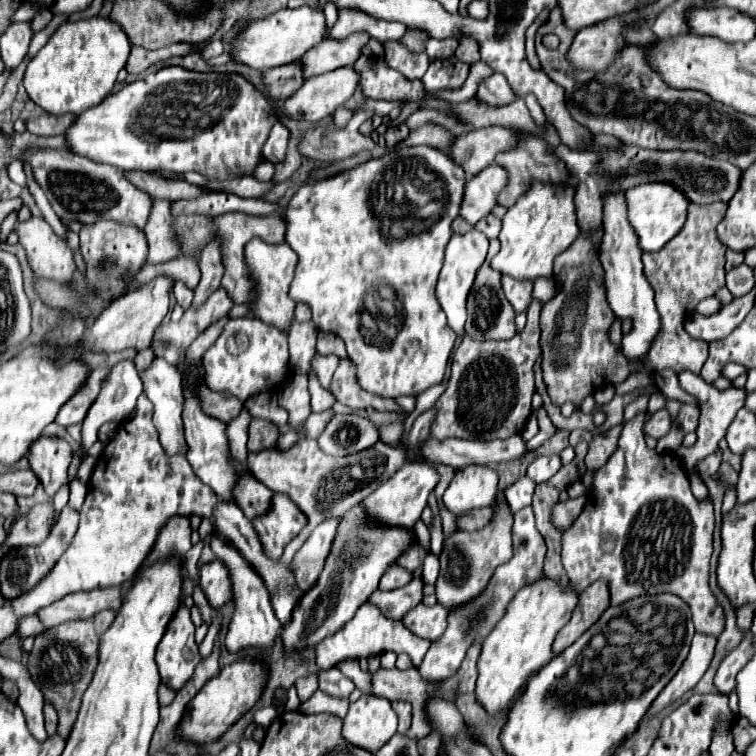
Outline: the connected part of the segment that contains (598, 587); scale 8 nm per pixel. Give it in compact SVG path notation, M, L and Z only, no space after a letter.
M594 582L584 592L580 592L580 602L570 618L570 622L558 632L554 640L554 656L562 654L568 646L572 646L610 606L610 588L606 582Z

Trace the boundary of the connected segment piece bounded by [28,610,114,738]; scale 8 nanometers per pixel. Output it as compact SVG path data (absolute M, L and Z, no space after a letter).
M104 610L88 620L74 620L64 622L60 626L48 628L42 636L34 640L34 648L28 654L28 670L34 684L42 690L44 698L56 708L60 722L58 722L58 736L68 738L80 708L80 698L88 688L94 668L98 664L98 636L108 630L114 620L114 612Z

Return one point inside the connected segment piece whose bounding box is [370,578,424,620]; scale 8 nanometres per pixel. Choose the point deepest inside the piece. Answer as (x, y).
(394, 604)

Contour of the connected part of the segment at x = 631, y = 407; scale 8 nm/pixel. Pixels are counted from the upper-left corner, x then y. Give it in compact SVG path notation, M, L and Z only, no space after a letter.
M650 394L639 396L635 401L627 405L624 410L624 421L630 420L634 418L636 414L647 410L649 398Z

